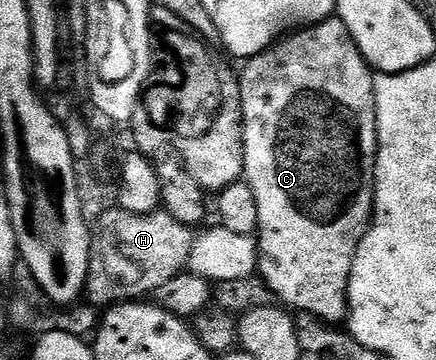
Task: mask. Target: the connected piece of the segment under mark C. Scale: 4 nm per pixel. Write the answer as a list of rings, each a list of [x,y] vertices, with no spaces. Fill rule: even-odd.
[[[330,18],[324,20],[322,24],[315,24],[308,28],[294,31],[292,34],[286,35],[284,38],[278,40],[276,44],[272,44],[266,52],[260,52],[258,56],[248,57],[246,64],[249,65],[243,70],[240,69],[239,72],[241,82],[241,113],[243,114],[243,122],[245,123],[245,171],[243,173],[243,180],[246,184],[249,184],[252,193],[255,194],[255,201],[258,207],[258,226],[255,239],[257,241],[257,267],[259,269],[259,276],[262,280],[265,280],[266,284],[268,284],[269,288],[273,291],[274,297],[276,297],[286,309],[294,310],[293,308],[297,308],[296,311],[298,313],[306,312],[307,314],[316,316],[317,319],[325,321],[325,323],[330,326],[340,325],[349,314],[349,279],[351,278],[353,259],[357,253],[359,242],[363,242],[363,238],[369,233],[373,222],[373,186],[375,184],[375,166],[377,165],[377,107],[375,106],[375,86],[373,85],[375,79],[374,69],[370,68],[367,61],[365,61],[363,54],[359,50],[359,46],[351,38],[347,26],[339,18]]]

